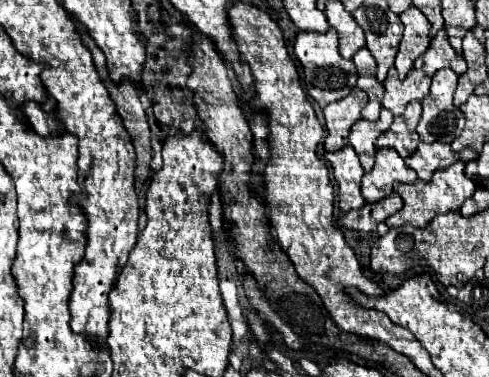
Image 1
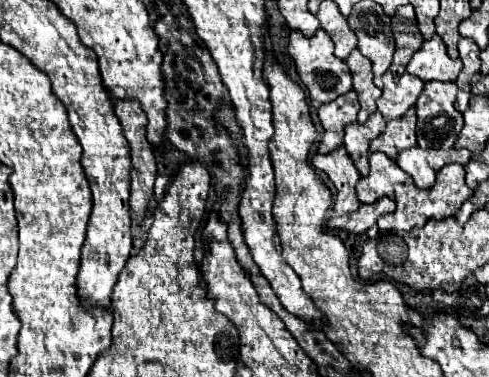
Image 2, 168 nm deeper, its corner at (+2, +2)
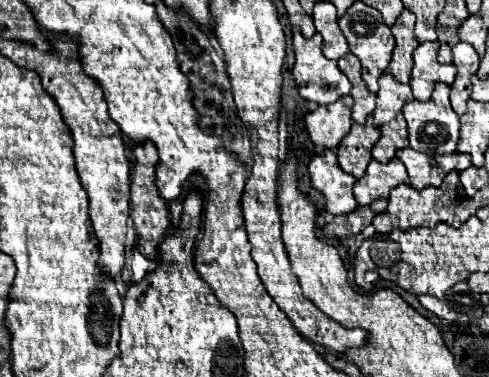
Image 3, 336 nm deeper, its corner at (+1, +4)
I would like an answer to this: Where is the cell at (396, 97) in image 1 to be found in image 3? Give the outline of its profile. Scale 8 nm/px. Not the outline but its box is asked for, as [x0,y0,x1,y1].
[374,76,412,126]

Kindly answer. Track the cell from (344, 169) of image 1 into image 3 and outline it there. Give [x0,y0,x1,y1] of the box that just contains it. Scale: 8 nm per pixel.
[310,150,358,214]

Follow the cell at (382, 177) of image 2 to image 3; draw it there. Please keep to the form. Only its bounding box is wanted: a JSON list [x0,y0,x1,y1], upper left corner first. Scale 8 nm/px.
[354,158,408,206]

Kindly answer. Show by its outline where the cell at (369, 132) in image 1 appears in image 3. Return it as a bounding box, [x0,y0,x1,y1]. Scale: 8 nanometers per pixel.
[338,124,380,178]

